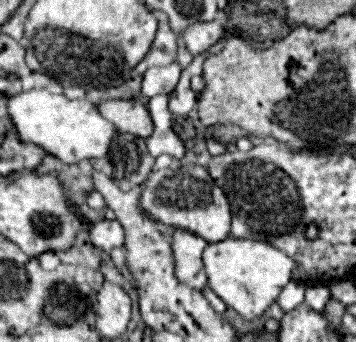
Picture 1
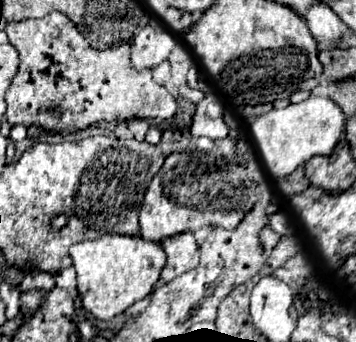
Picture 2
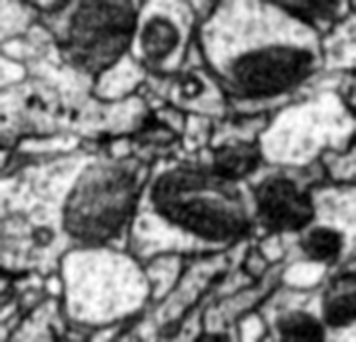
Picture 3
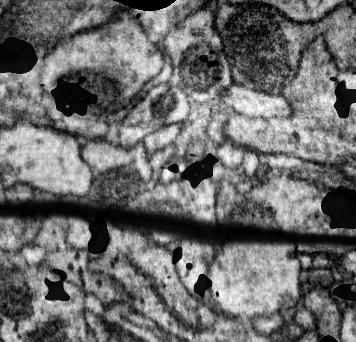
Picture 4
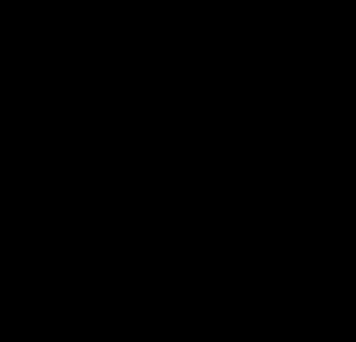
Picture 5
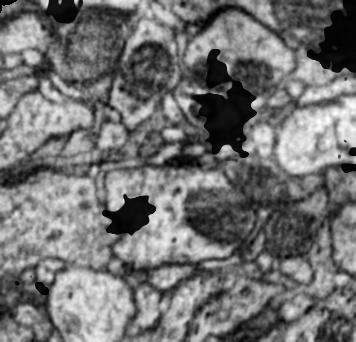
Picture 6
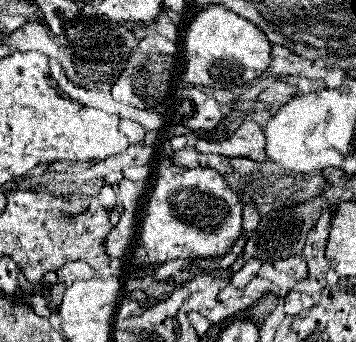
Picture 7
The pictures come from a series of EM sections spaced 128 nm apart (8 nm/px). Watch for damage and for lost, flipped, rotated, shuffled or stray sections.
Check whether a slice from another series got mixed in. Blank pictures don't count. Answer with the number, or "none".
none

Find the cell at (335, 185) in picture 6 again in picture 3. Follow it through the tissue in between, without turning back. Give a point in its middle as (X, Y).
(355, 166)

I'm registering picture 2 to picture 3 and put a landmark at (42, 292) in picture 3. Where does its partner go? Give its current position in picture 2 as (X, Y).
(49, 286)

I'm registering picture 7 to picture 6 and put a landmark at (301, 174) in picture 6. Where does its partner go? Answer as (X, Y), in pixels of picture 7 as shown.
(291, 171)

